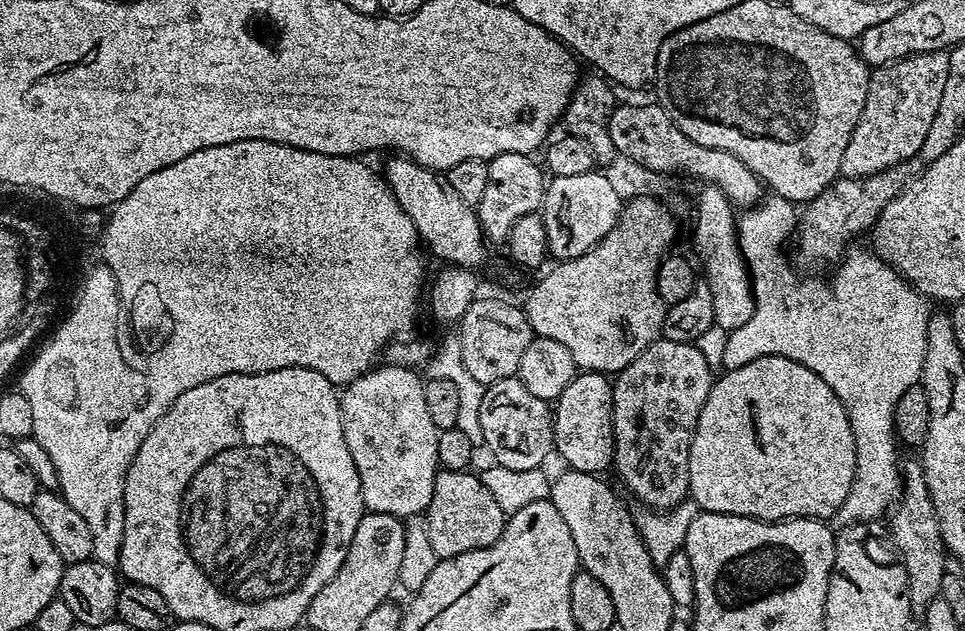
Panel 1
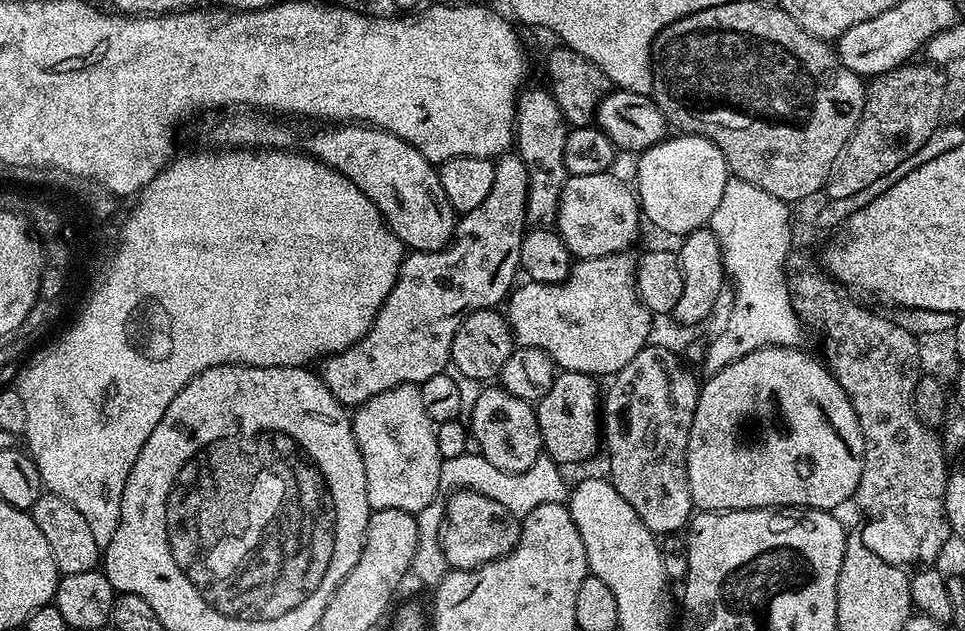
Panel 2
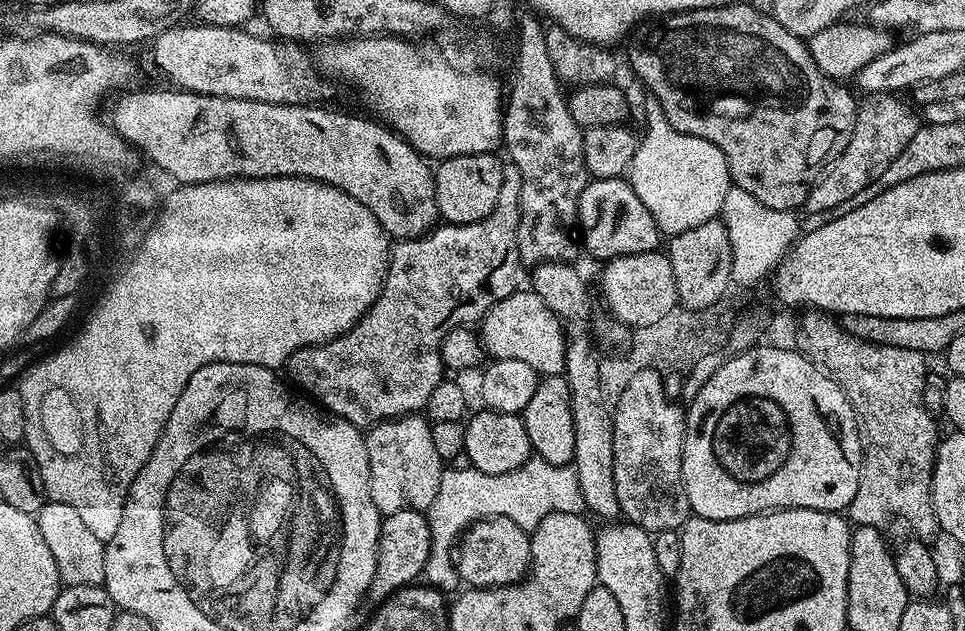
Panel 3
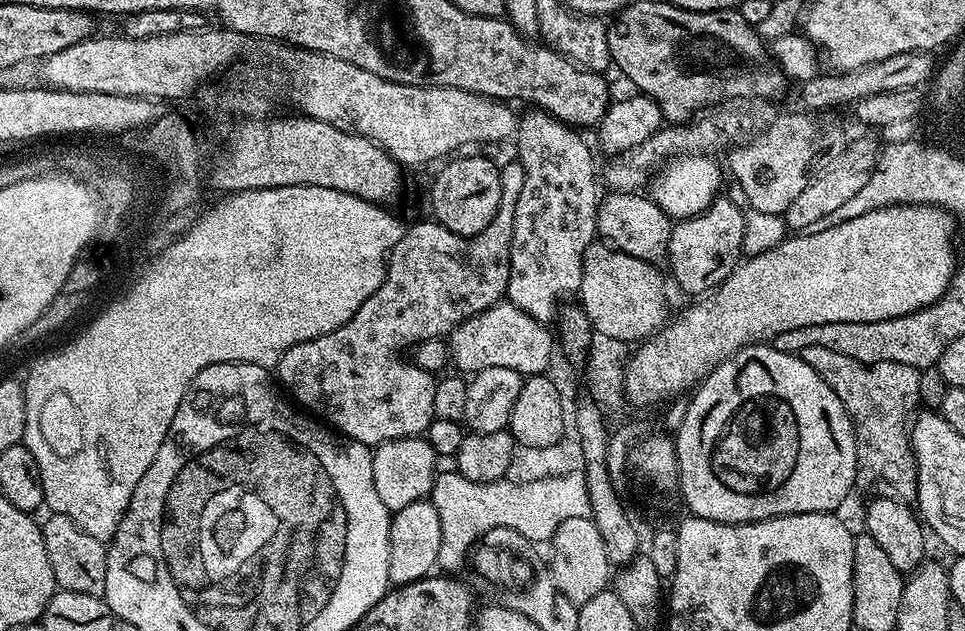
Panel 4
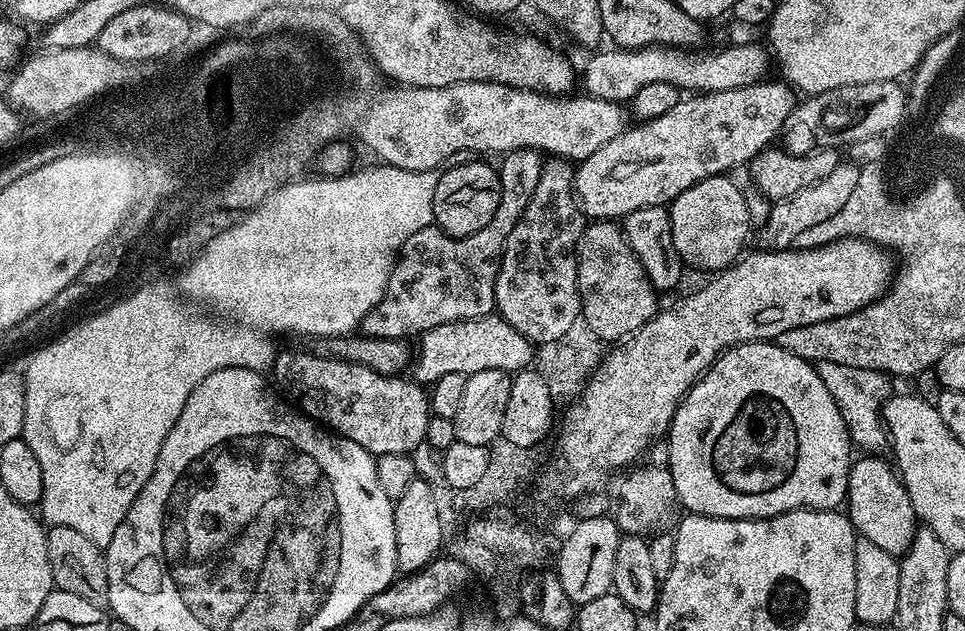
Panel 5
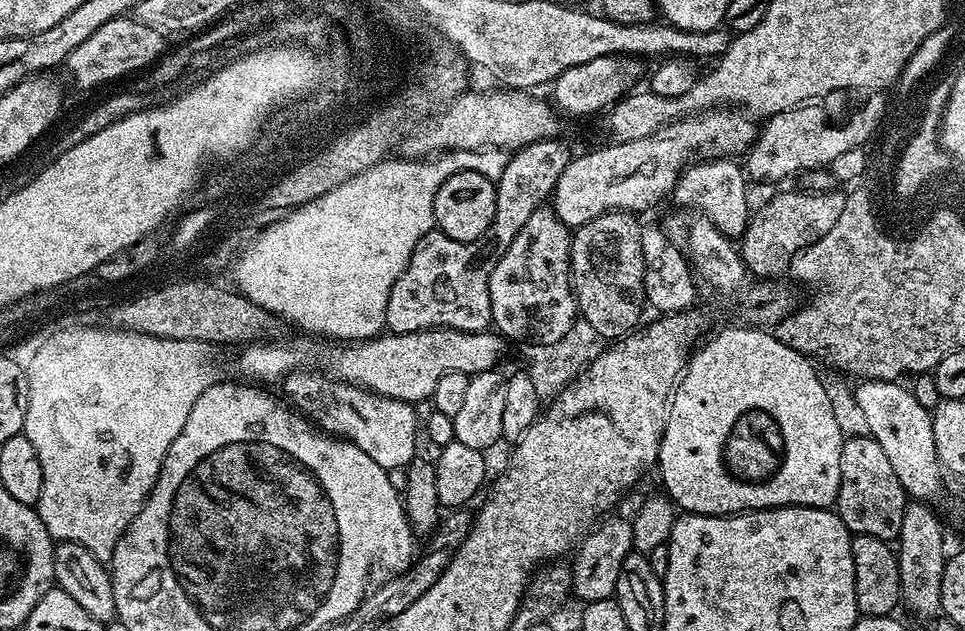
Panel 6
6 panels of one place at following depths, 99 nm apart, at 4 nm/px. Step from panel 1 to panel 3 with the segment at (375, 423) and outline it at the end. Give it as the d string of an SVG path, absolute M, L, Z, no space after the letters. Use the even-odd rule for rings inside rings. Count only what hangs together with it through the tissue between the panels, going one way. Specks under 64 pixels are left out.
M423 415L397 416L367 429L364 445L370 462L370 498L384 516L398 510L424 512L438 493L442 462L430 439L432 424Z

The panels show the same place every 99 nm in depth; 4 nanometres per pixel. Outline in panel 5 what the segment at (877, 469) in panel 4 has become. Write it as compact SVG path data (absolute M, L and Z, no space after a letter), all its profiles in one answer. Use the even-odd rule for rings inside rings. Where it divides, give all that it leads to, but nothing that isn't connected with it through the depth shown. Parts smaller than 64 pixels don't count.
M822 362L815 365L817 374L822 378L826 390L834 398L838 410L848 427L848 439L857 449L868 454L880 454L889 447L888 430L884 426L882 409L884 401L893 391L893 381L878 370L858 370L850 366L841 366L838 362Z

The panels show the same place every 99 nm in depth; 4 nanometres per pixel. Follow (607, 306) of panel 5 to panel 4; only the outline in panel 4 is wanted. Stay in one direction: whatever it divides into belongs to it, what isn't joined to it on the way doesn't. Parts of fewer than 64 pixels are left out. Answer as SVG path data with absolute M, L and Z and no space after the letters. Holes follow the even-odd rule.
M593 242L584 255L582 282L578 293L578 303L584 309L586 318L590 318L593 333L627 342L643 342L659 332L670 316L668 292L664 289L664 276L660 271L657 265L642 262L642 258L634 258L607 242Z

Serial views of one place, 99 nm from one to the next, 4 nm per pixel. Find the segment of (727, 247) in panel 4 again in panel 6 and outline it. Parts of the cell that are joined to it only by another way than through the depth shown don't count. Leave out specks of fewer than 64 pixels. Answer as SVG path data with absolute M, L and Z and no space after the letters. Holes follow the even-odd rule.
M732 158L705 160L693 163L680 173L676 181L676 189L672 191L671 199L677 200L684 210L701 212L726 237L739 238L744 234L744 227L750 219L748 208L748 188L744 185L746 172L736 165Z

